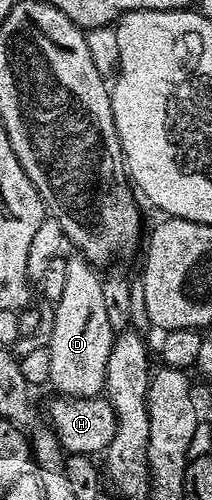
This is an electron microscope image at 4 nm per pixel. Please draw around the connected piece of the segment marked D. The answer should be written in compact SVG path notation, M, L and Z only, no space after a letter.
M79 256L66 261L66 285L62 300L54 303L52 335L46 338L50 352L50 376L48 382L61 395L69 398L95 398L104 389L106 364L114 331L110 328L110 316L106 316L104 284L92 263Z

